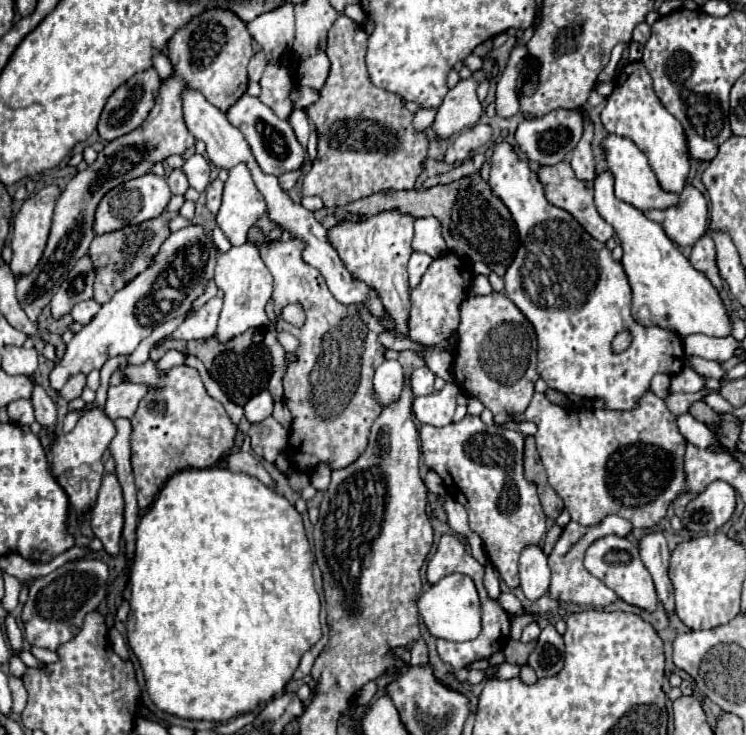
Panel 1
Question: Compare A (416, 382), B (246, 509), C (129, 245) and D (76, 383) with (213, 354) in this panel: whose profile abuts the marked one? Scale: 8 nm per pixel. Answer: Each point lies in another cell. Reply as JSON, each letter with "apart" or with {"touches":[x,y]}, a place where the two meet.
{"A":"apart","B":"apart","C":"apart","D":"apart"}

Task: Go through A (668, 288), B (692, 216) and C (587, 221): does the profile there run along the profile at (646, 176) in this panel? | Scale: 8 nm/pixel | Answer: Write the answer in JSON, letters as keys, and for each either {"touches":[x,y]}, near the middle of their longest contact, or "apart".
{"A":{"touches":[620,198]},"B":{"touches":[655,208]},"C":"apart"}

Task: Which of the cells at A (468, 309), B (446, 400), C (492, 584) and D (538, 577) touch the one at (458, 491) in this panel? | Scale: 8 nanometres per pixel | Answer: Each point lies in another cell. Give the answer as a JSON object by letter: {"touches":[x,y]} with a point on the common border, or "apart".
{"A":{"touches":[501,424]},"B":{"touches":[436,426]},"C":{"touches":[496,569]},"D":{"touches":[519,558]}}

